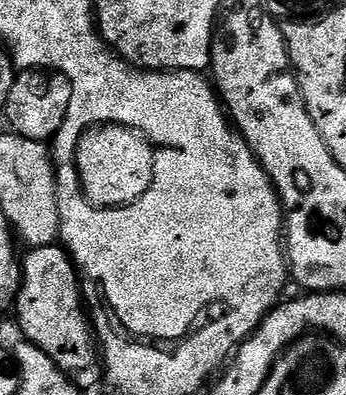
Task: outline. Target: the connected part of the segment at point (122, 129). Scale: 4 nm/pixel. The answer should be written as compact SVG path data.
M116 120L114 124L94 121L94 124L85 124L85 128L76 136L72 152L81 201L94 210L111 210L141 194L151 176L151 154L147 148L151 142L151 138L133 136L133 124L124 121Z

